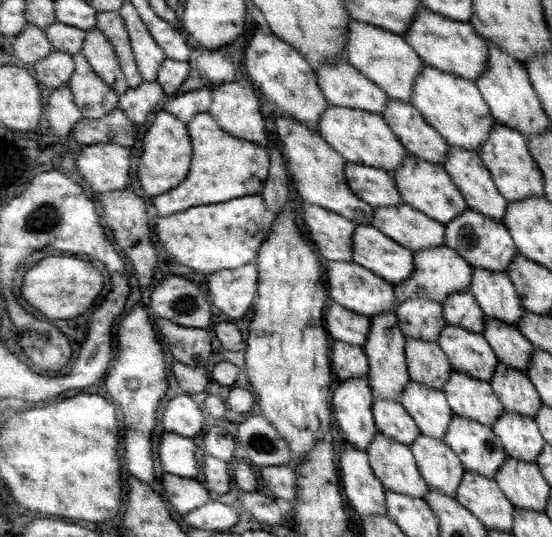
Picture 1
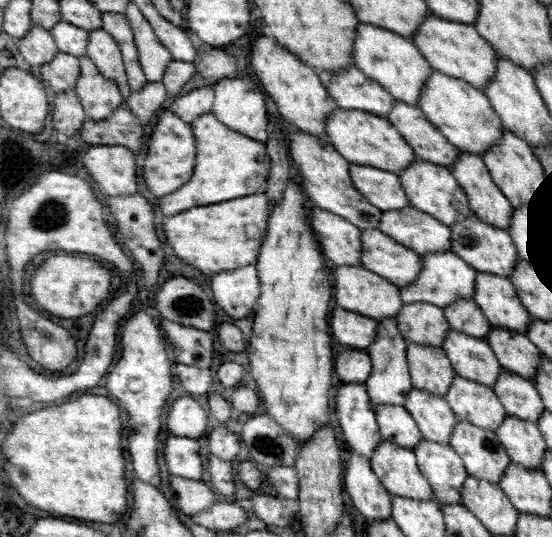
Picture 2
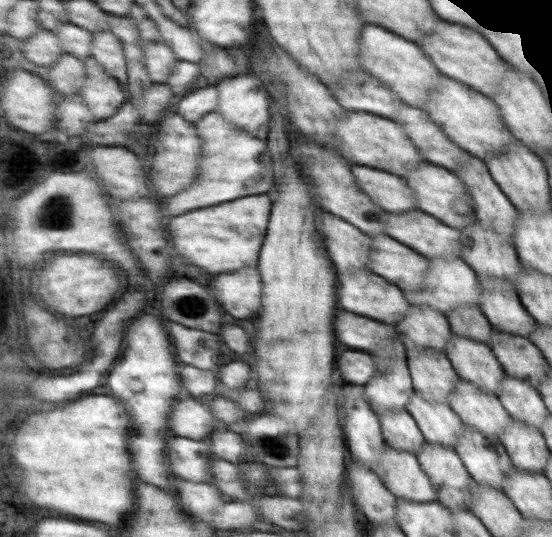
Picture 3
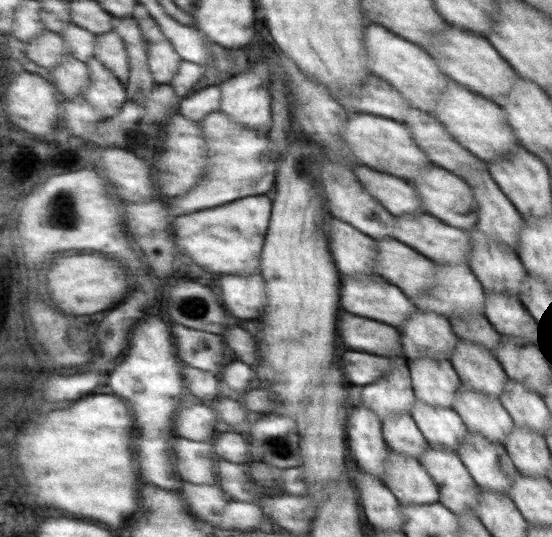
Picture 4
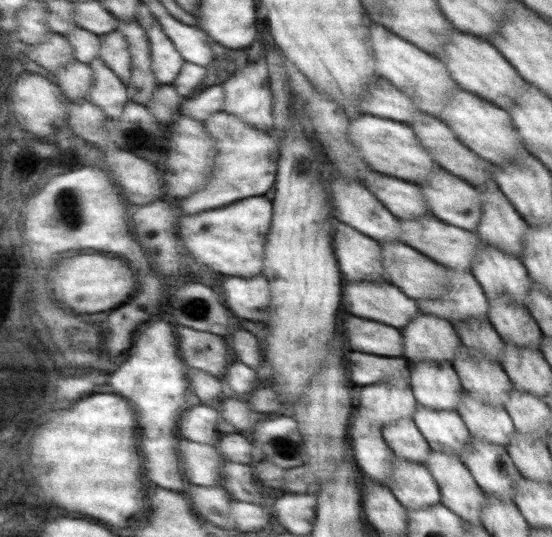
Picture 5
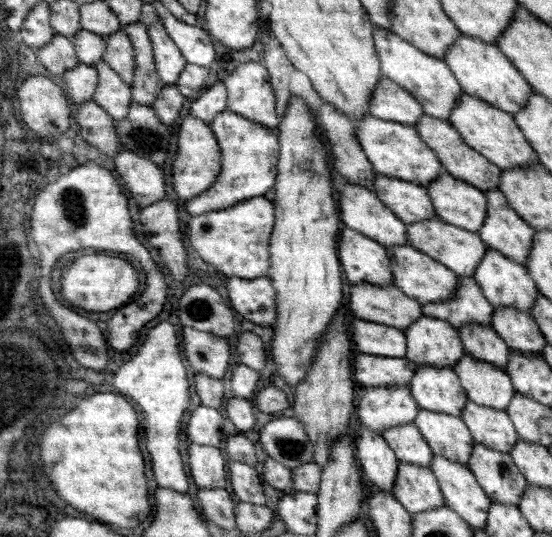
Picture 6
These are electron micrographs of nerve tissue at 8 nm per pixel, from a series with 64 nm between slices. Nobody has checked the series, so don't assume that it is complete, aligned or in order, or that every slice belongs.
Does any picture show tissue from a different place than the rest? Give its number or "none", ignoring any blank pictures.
none

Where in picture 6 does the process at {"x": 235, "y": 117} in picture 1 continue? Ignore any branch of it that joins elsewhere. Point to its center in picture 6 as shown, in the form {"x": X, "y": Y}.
{"x": 250, "y": 94}

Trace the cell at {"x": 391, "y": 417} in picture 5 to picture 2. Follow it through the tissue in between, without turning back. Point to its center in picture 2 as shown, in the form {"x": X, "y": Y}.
{"x": 391, "y": 384}

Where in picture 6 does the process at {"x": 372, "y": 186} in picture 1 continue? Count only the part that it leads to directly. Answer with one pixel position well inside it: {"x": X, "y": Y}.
{"x": 411, "y": 203}

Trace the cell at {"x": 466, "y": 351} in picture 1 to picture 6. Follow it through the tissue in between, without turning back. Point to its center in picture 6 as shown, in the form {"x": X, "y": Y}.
{"x": 487, "y": 385}

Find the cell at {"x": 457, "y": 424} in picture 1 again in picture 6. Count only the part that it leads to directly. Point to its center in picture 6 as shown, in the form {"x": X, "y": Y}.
{"x": 497, "y": 472}

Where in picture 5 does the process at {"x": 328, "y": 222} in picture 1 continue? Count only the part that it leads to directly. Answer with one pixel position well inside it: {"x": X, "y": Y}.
{"x": 362, "y": 258}

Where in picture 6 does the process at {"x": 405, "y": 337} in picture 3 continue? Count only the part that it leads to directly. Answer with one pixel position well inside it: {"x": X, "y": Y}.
{"x": 433, "y": 342}

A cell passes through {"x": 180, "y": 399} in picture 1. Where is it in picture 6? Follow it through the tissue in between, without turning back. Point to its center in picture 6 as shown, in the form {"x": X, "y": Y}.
{"x": 205, "y": 425}

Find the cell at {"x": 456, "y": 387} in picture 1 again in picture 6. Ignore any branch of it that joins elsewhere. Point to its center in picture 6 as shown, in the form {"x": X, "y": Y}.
{"x": 492, "y": 427}

